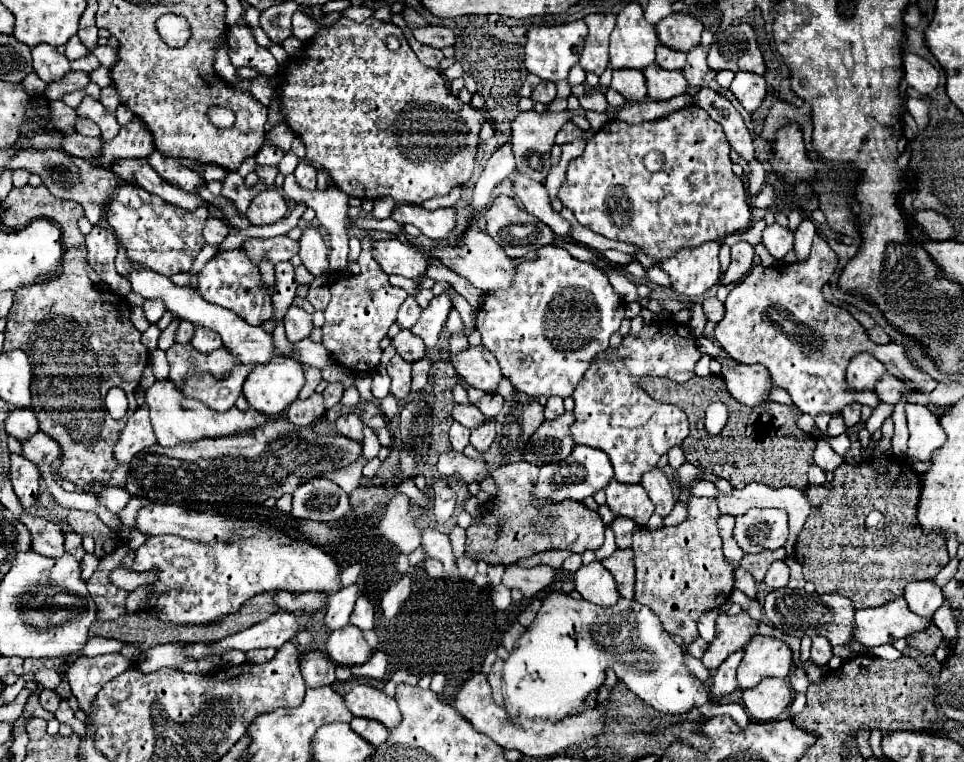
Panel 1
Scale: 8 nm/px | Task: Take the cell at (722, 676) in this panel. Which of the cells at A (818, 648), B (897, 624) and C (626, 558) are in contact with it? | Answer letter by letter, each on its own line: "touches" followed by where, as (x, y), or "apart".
A: apart
B: apart
C: apart

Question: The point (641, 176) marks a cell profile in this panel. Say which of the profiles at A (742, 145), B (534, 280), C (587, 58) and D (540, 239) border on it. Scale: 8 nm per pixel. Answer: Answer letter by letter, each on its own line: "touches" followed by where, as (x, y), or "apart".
A: touches (716, 121)
B: apart
C: apart
D: apart

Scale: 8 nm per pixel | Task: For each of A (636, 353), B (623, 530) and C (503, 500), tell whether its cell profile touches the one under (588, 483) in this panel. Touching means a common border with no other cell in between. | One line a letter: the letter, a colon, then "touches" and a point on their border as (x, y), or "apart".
A: touches (604, 453)
B: apart
C: touches (550, 499)

